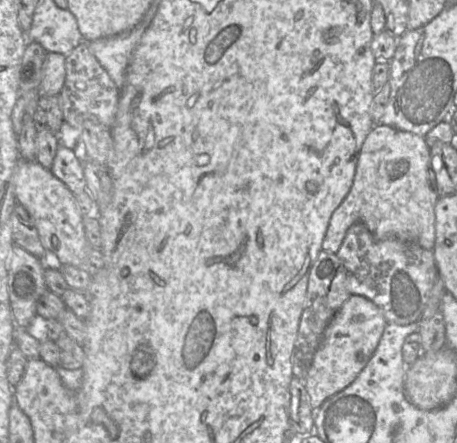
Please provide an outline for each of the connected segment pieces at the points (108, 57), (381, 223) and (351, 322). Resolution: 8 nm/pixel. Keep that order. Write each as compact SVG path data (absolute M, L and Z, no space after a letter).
M150 8L133 29L119 35L86 42L89 51L107 71L119 90L125 84L126 71L132 53L152 18L153 9Z
M374 125L367 135L357 160L352 187L332 213L322 244L326 252L338 252L347 230L355 223L364 224L375 239L397 238L433 250L435 245L435 205L439 198L430 173L430 147L424 137L387 125Z
M350 295L343 303L325 328L304 381L313 412L355 380L375 351L386 324L381 310L364 296Z

